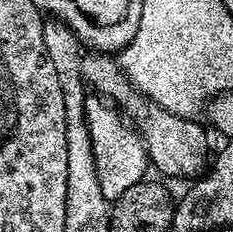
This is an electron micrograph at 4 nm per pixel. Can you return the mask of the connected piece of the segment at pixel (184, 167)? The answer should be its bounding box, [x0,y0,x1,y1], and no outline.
[81,52,211,179]

